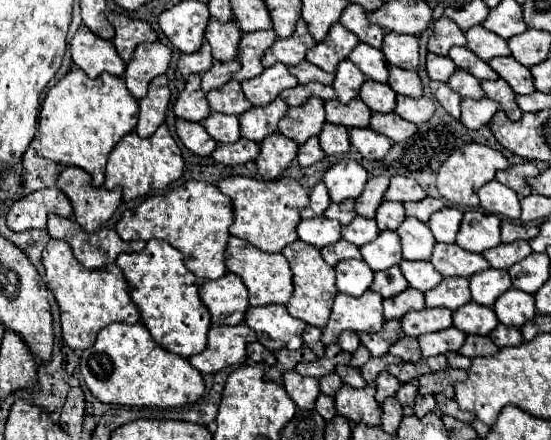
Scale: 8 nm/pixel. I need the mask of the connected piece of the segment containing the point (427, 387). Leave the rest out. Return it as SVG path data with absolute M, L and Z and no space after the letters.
M451 367L437 371L437 373L427 373L419 377L419 393L421 395L443 393L447 397L453 397L453 383L465 381L465 379L467 379L467 371L451 369Z

